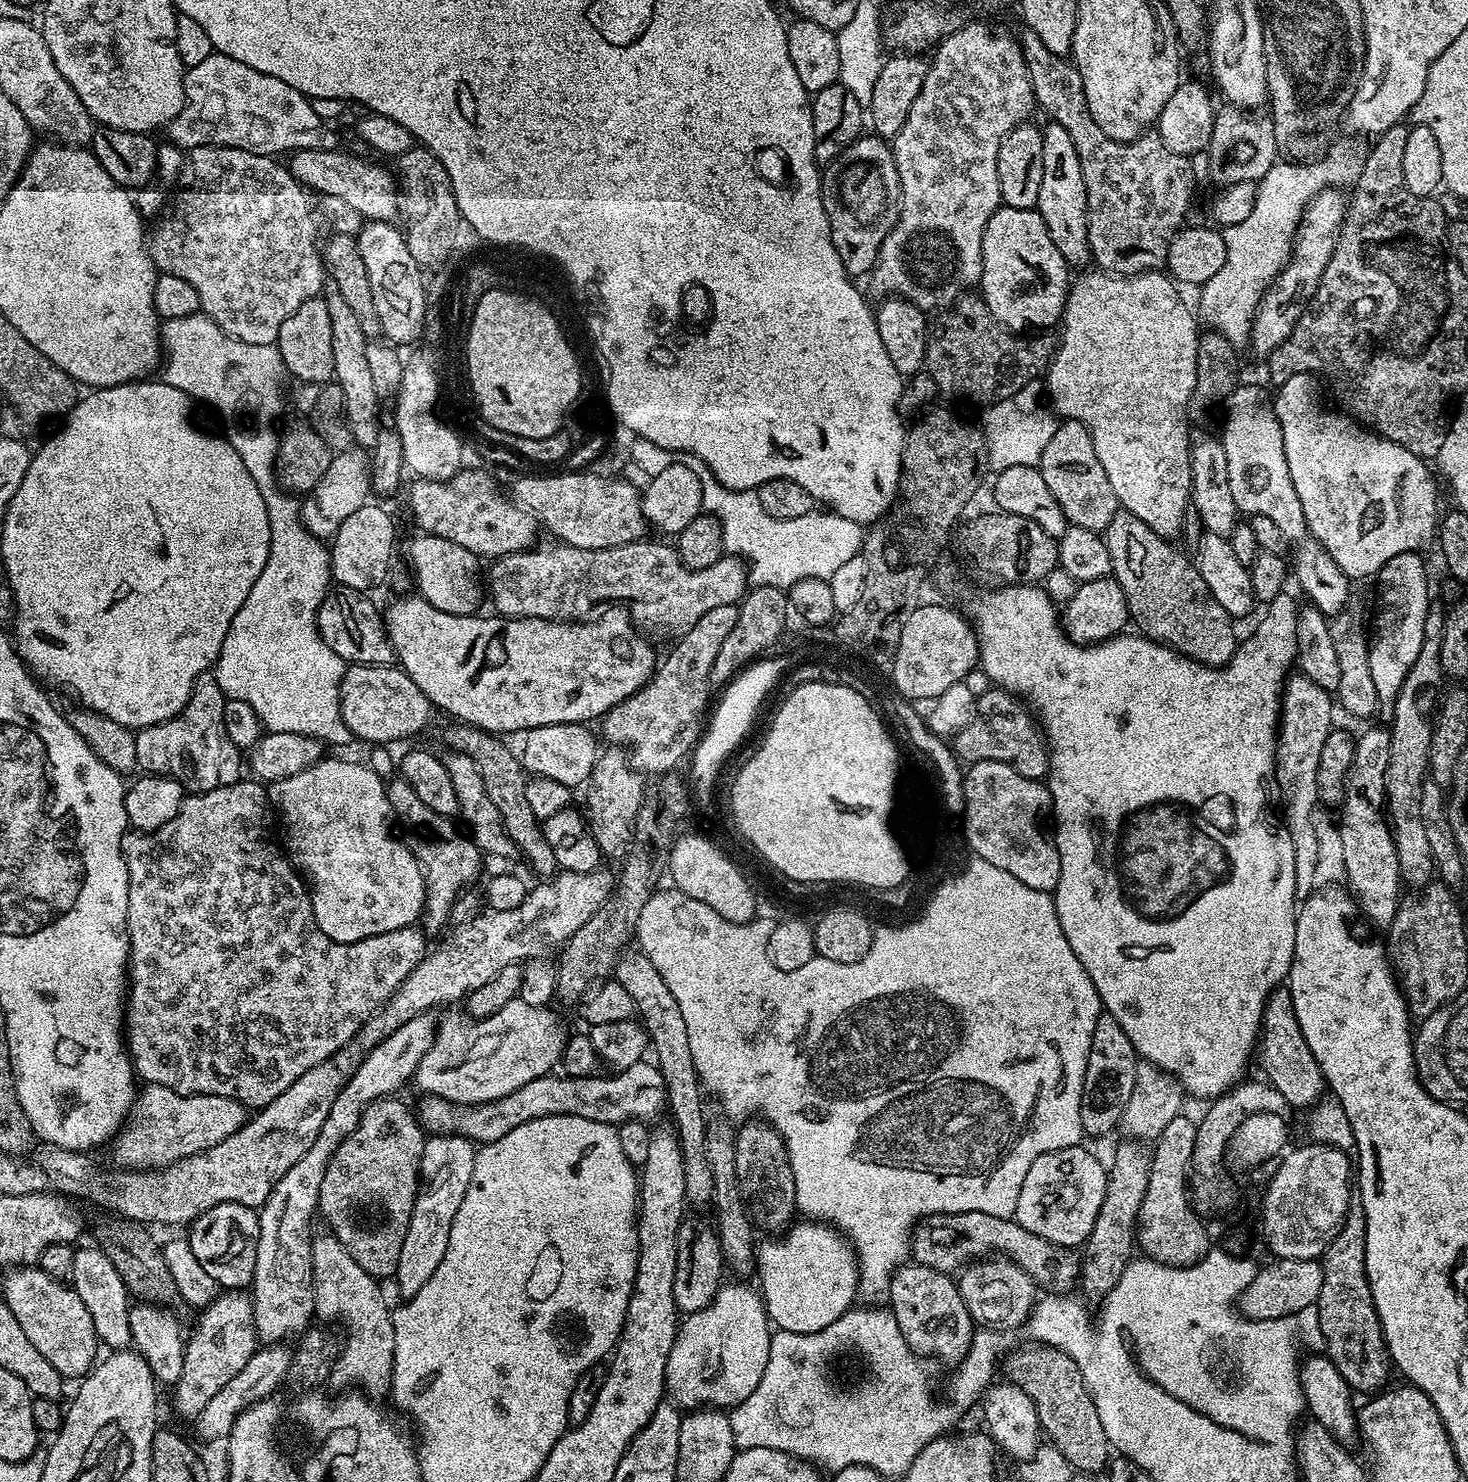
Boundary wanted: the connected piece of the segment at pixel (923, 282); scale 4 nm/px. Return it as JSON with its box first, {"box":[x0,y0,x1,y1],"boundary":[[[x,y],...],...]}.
{"box":[870,23,1037,314],"boundary":[[[965,23],[958,31],[950,33],[945,40],[941,40],[934,49],[931,57],[926,82],[922,82],[922,90],[918,90],[918,98],[914,98],[914,106],[910,106],[910,114],[906,114],[906,122],[902,122],[902,130],[891,141],[894,162],[898,166],[900,179],[900,220],[890,230],[886,242],[876,259],[876,267],[870,273],[870,281],[883,295],[888,298],[908,300],[914,306],[923,308],[925,313],[932,314],[937,310],[951,308],[961,296],[971,293],[979,285],[982,274],[982,234],[986,222],[1001,207],[1002,201],[998,190],[998,150],[1002,146],[1002,138],[1010,134],[1010,130],[1025,123],[1028,116],[1037,107],[1036,95],[1030,86],[1030,74],[1024,61],[1024,51],[1020,48],[1019,39],[1008,32],[995,32],[988,24]]]}

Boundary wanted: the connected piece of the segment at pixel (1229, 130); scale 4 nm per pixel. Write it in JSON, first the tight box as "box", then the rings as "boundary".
{"box":[1206,106,1278,186],"boundary":[[[1224,106],[1213,118],[1213,132],[1206,149],[1208,172],[1216,186],[1237,184],[1243,180],[1259,182],[1278,163],[1276,147],[1278,141],[1271,115],[1253,114],[1243,108]]]}

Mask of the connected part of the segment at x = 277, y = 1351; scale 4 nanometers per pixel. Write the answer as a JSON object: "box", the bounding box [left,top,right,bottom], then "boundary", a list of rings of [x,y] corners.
{"box":[194,1343,292,1442],"boundary":[[[285,1343],[259,1347],[246,1366],[207,1402],[202,1414],[194,1422],[197,1434],[208,1442],[227,1439],[234,1422],[245,1409],[259,1400],[269,1399],[275,1393],[273,1391],[285,1383],[292,1365],[292,1353],[291,1347]]]}

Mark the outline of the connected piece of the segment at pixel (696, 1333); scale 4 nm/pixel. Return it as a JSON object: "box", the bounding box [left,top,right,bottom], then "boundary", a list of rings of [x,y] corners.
{"box":[664,1283,773,1410],"boundary":[[[725,1283],[705,1308],[689,1312],[679,1321],[664,1375],[671,1403],[684,1410],[701,1406],[731,1410],[754,1394],[754,1386],[766,1370],[773,1329],[761,1293],[752,1288]]]}

